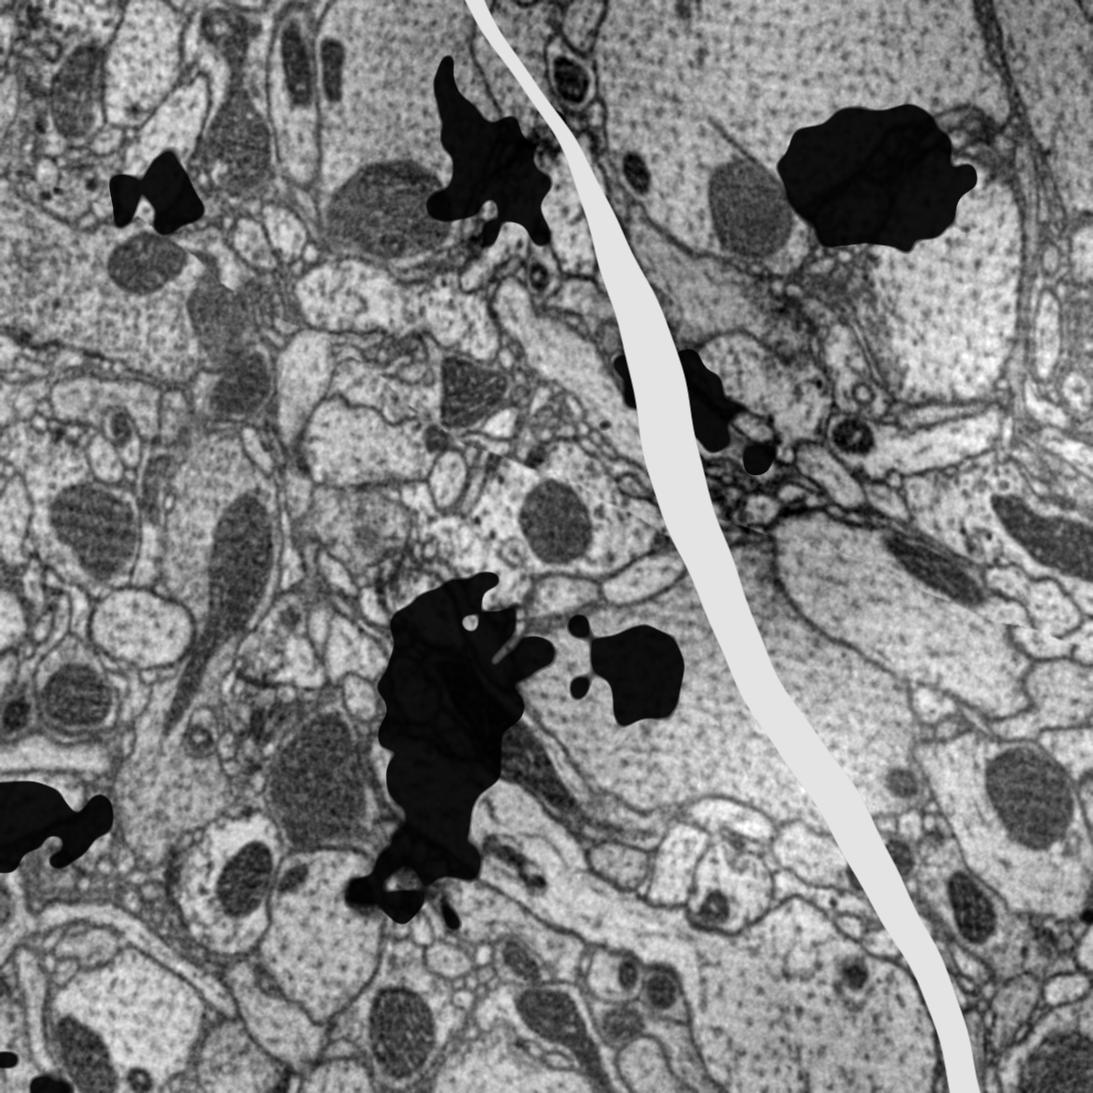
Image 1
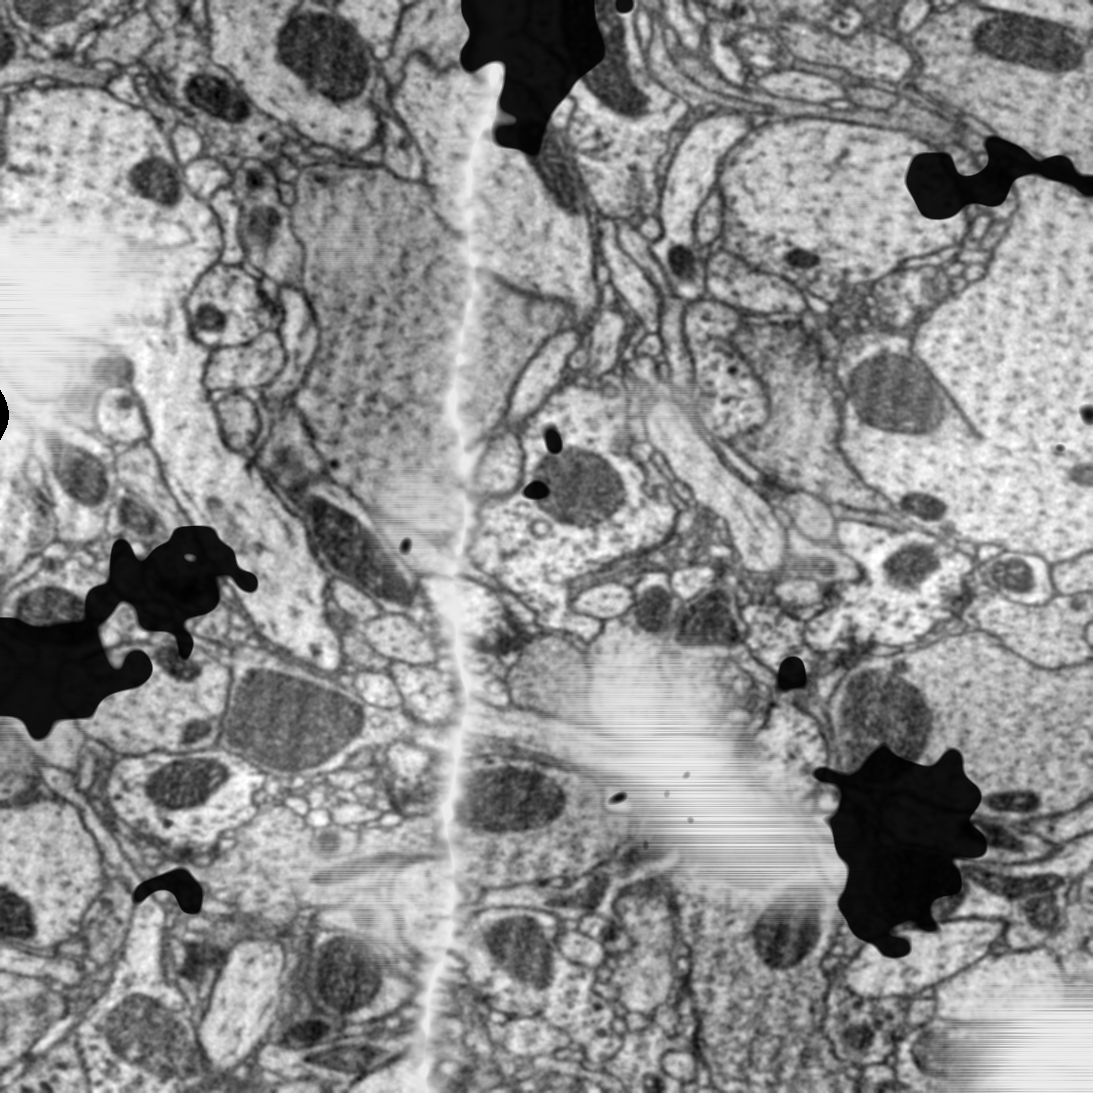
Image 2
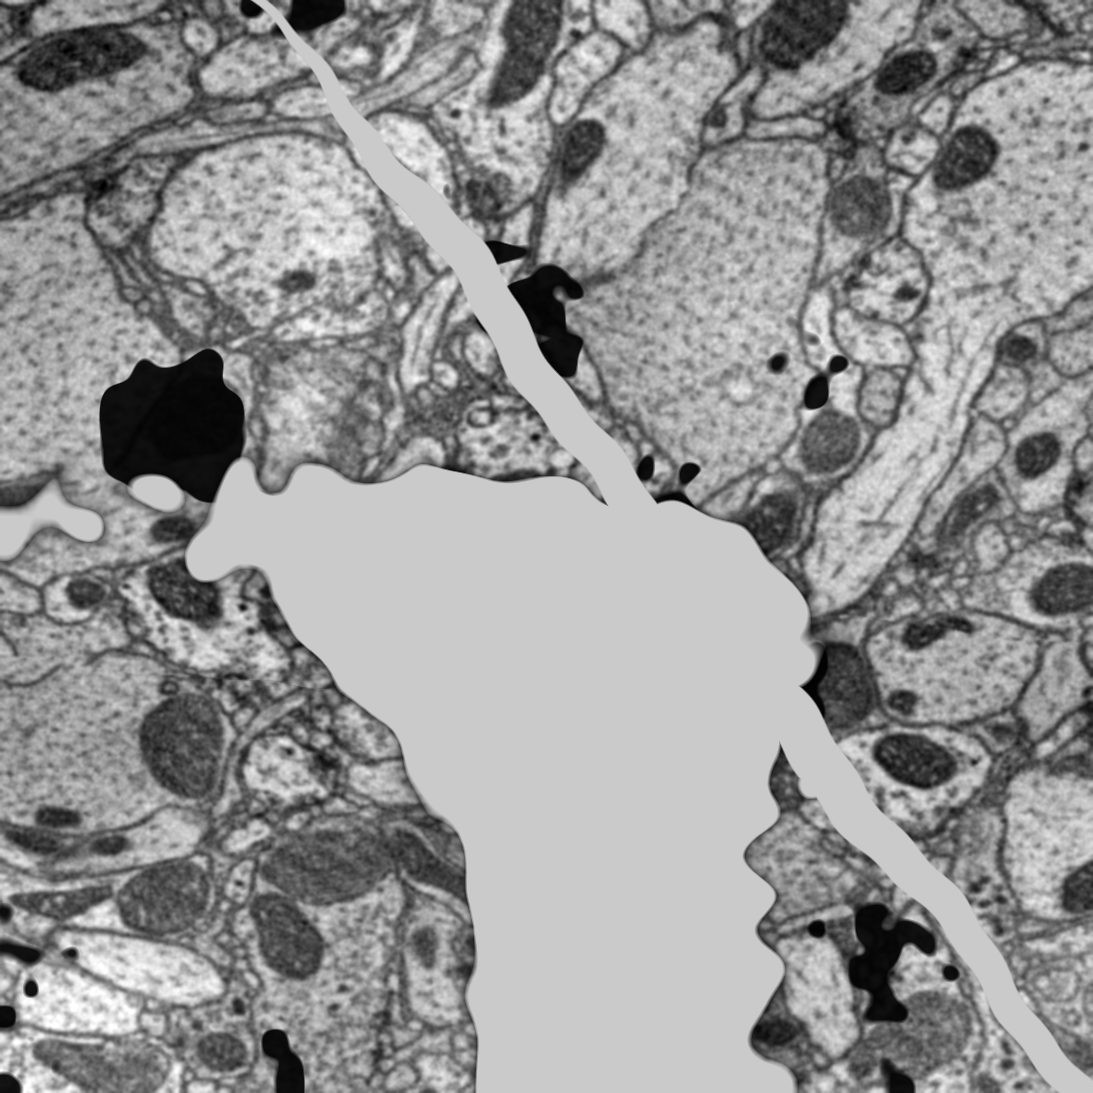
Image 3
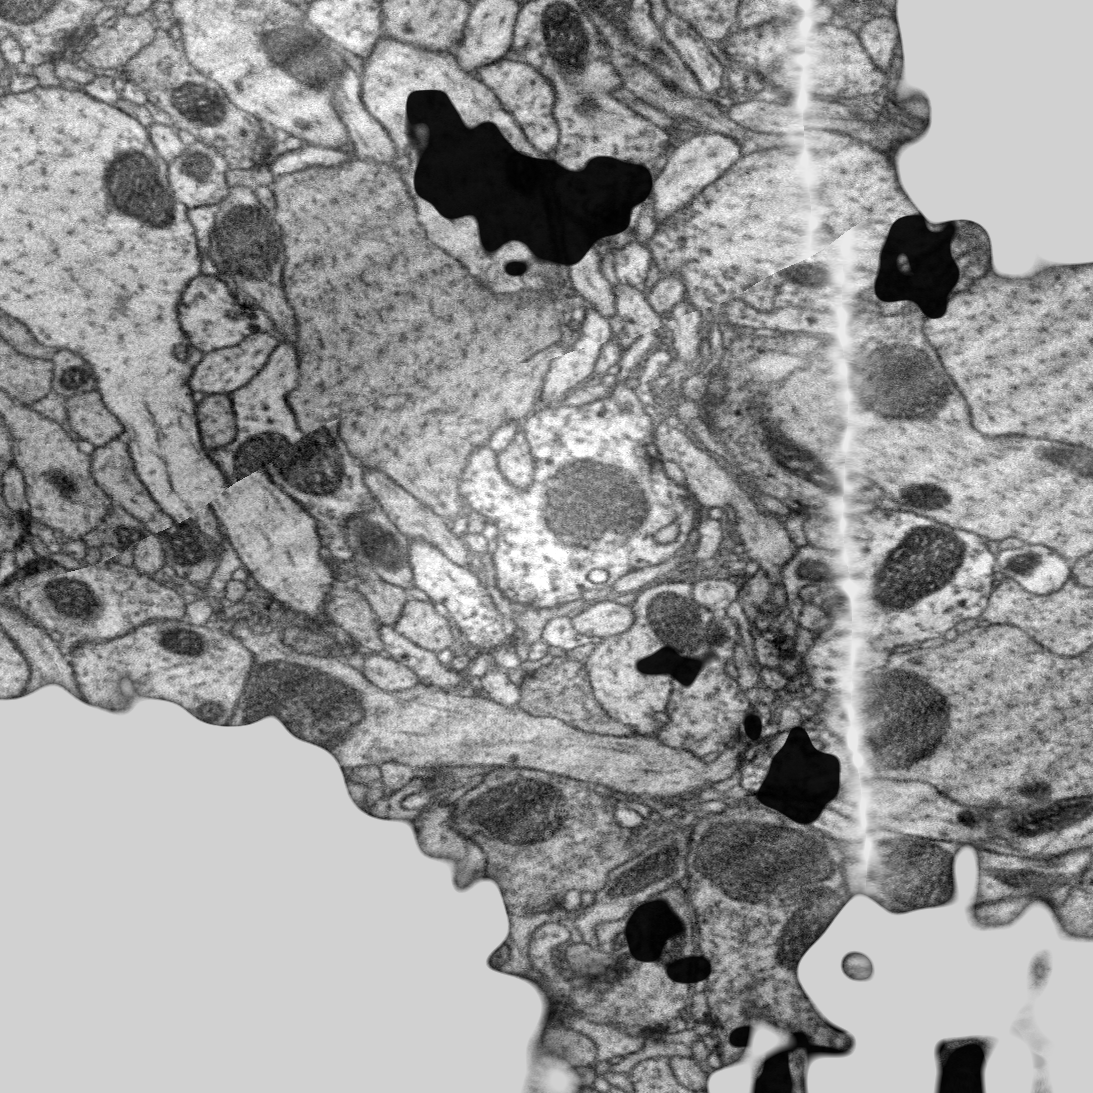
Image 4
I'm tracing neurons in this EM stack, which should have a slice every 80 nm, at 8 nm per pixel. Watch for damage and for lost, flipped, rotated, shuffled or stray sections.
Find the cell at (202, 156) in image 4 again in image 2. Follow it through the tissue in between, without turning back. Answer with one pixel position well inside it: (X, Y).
(206, 176)

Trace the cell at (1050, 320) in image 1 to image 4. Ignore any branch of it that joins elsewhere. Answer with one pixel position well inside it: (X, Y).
(774, 118)

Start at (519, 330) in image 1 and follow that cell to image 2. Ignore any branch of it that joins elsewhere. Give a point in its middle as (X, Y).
(761, 544)

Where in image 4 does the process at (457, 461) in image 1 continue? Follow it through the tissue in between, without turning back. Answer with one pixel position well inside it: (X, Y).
(606, 619)

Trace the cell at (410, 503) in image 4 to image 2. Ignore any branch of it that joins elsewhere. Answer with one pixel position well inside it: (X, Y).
(425, 558)

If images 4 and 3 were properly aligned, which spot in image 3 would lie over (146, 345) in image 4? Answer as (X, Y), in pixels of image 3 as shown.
(955, 317)

